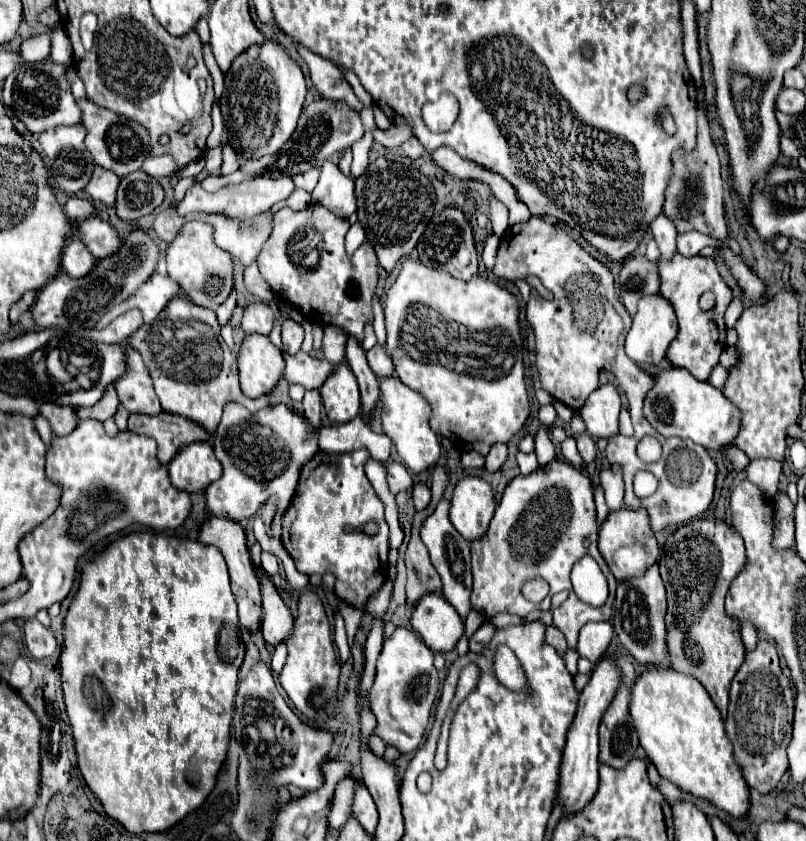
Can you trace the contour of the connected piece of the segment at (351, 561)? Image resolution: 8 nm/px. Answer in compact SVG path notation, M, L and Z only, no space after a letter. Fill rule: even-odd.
M367 449L351 451L351 453L339 453L339 455L327 455L319 451L303 469L301 469L301 481L297 487L297 493L289 505L289 509L283 515L283 535L281 541L289 555L295 561L297 571L301 573L335 573L335 595L345 601L347 605L361 609L365 613L367 601L373 595L373 591L379 591L379 587L387 579L387 553L389 553L389 527L383 517L383 503L375 495L365 471L363 463L369 457ZM369 519L377 521L379 533L375 537L365 535L359 527L367 523Z

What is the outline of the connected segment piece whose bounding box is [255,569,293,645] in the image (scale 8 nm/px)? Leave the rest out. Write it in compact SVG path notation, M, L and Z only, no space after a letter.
M255 569L255 571L257 571L261 593L263 593L263 611L265 611L263 629L261 629L263 639L269 645L285 643L293 633L293 615L281 601L275 585L271 583L271 577L261 569Z

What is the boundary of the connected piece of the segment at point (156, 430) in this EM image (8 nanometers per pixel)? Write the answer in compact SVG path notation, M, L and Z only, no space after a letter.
M165 411L159 415L129 415L129 429L157 441L159 461L163 465L167 465L181 447L195 441L209 441L209 433L203 427Z

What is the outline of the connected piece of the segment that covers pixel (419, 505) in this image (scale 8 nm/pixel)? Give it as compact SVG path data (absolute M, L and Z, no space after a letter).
M415 485L413 489L413 503L415 503L415 511L423 511L431 501L431 491L427 485Z

